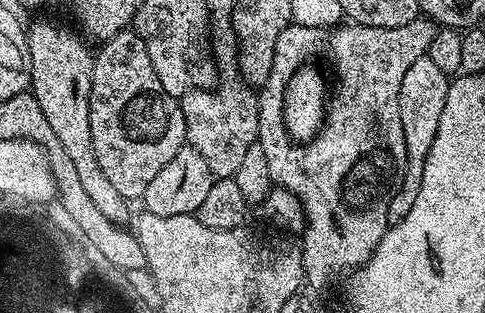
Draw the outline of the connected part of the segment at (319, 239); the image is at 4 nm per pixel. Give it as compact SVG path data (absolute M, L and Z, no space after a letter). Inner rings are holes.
M418 17L414 21L410 21L410 25L398 25L398 29L378 29L377 27L362 27L359 25L337 25L327 31L322 27L307 27L306 25L298 25L295 21L288 24L286 29L282 29L278 33L278 41L274 44L274 65L270 65L270 77L266 77L266 85L259 88L258 91L258 137L257 143L262 145L262 154L266 156L266 165L270 169L270 177L273 184L281 191L288 191L300 203L301 209L304 211L304 229L299 236L298 246L300 249L300 257L304 266L304 278L307 286L312 287L328 287L335 279L343 280L349 273L357 271L360 266L374 253L374 249L378 245L378 241L382 241L382 237L389 229L388 222L388 206L390 205L390 197L394 197L394 193L398 189L398 185L402 185L402 177L406 169L406 139L402 137L402 117L398 109L398 93L402 89L402 77L406 77L406 69L410 69L410 65L414 65L414 61L425 58L428 54L428 46L434 37L434 33L438 29L437 24L433 23L427 17ZM328 39L328 59L332 62L332 71L336 74L336 92L331 92L330 98L326 103L326 114L324 117L324 126L320 128L320 132L316 134L316 138L311 140L310 145L297 145L288 135L288 130L284 124L284 94L286 93L286 85L290 81L290 77L294 77L294 73L299 71L301 67L309 62L308 59L320 46Z

